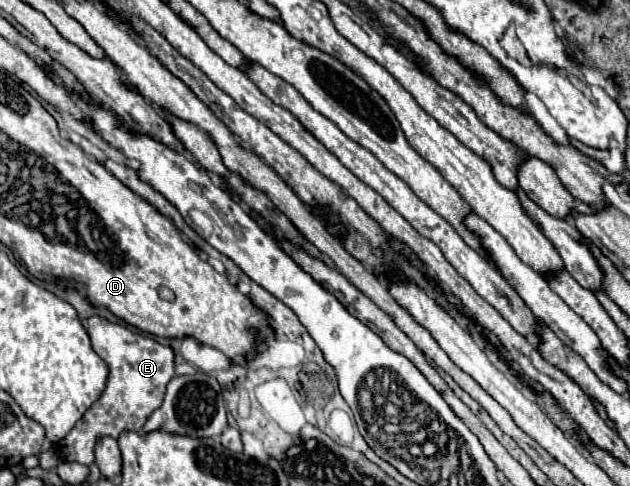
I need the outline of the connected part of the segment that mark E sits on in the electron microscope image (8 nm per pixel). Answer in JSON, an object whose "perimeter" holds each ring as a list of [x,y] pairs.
{"perimeter":[[[92,315],[86,319],[88,337],[92,341],[92,349],[106,361],[110,373],[106,387],[98,401],[82,415],[82,419],[74,425],[74,429],[56,443],[58,457],[64,461],[76,461],[82,465],[90,465],[94,461],[94,441],[102,435],[118,437],[122,431],[142,431],[146,419],[154,409],[162,405],[164,391],[168,381],[174,377],[174,351],[168,345],[154,341],[152,337],[138,335],[124,325],[110,323],[104,317]]]}

